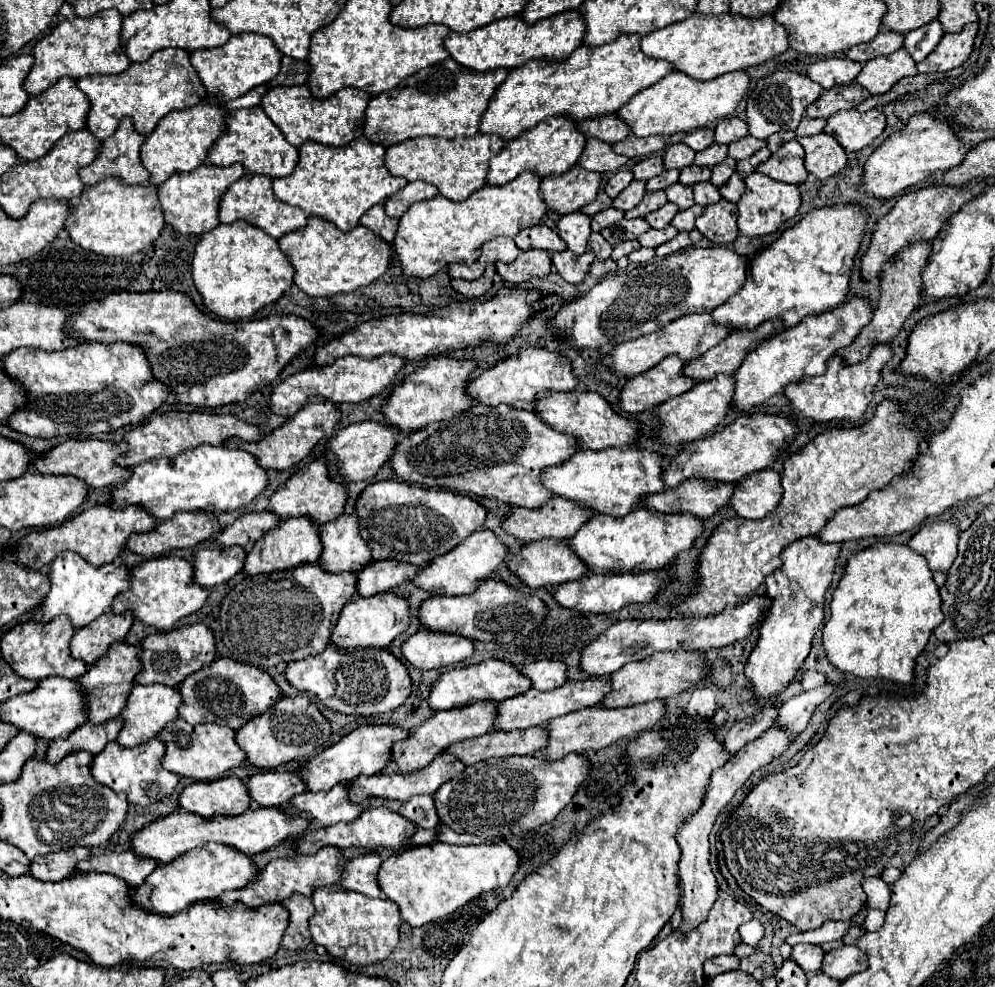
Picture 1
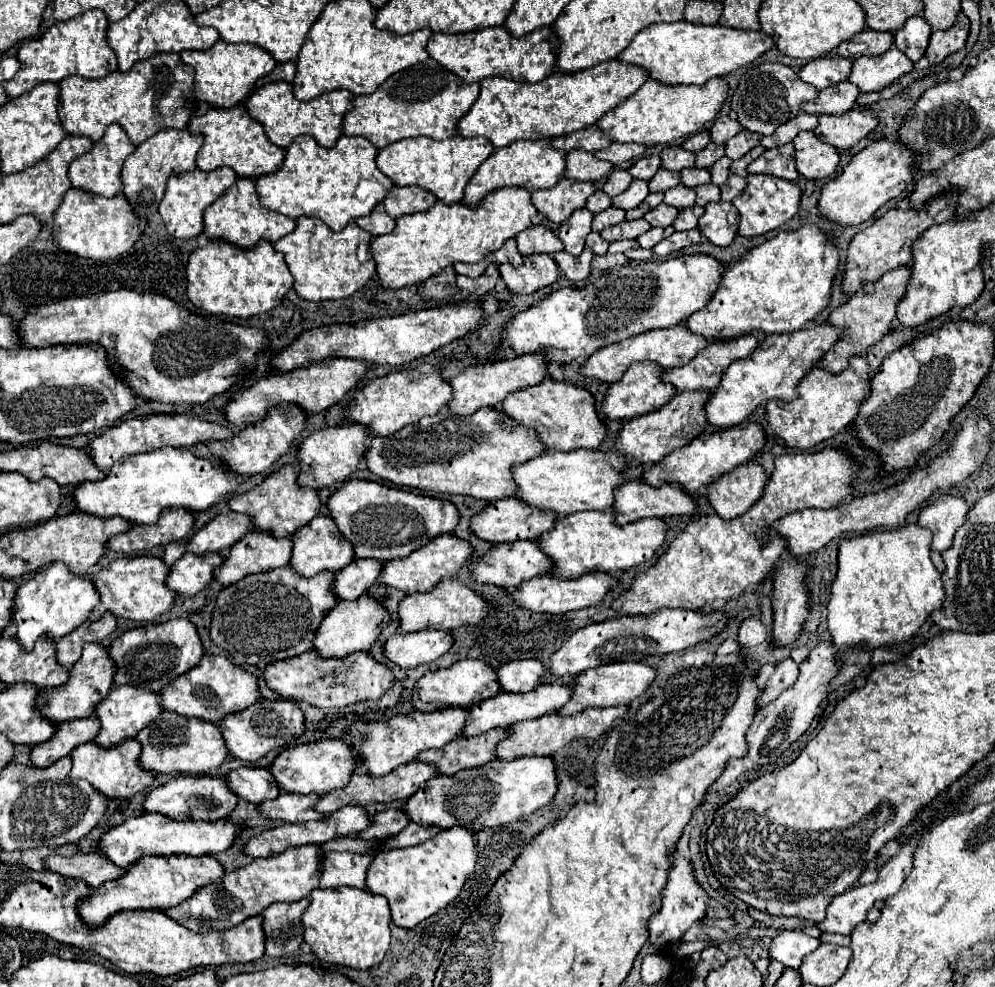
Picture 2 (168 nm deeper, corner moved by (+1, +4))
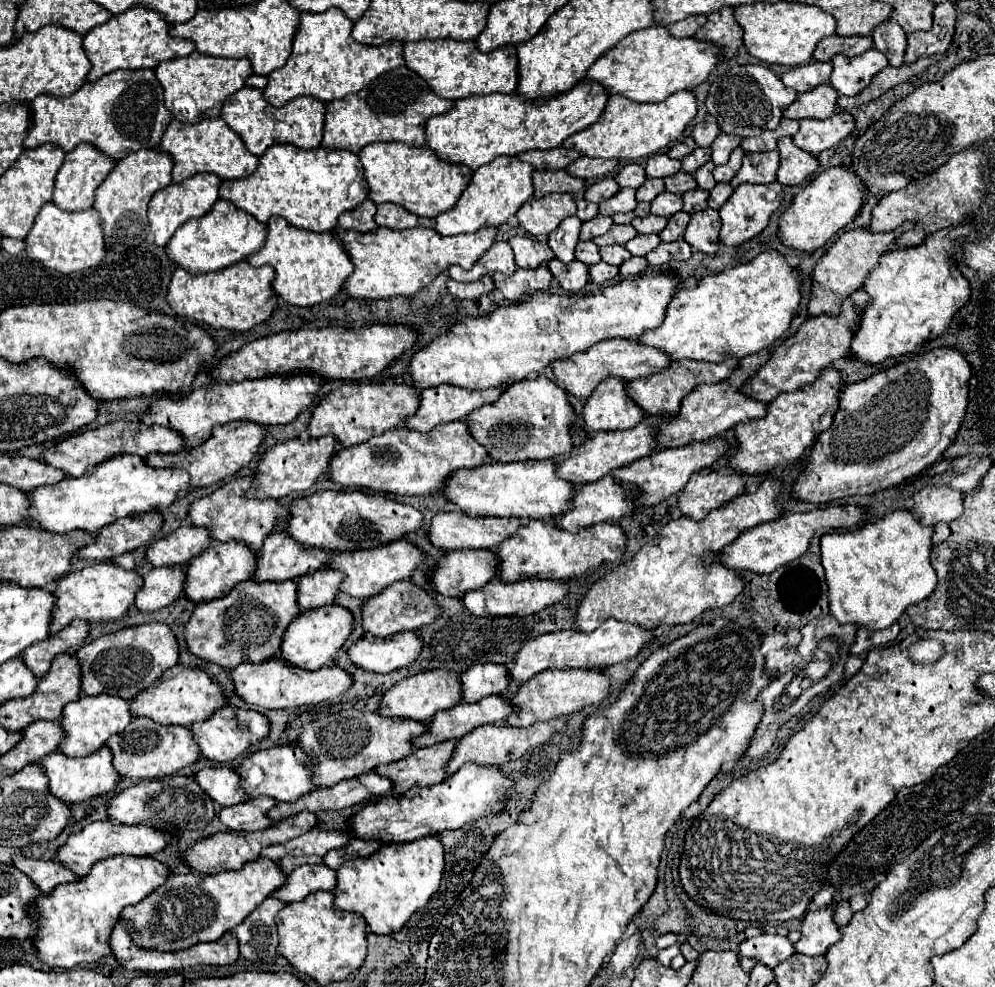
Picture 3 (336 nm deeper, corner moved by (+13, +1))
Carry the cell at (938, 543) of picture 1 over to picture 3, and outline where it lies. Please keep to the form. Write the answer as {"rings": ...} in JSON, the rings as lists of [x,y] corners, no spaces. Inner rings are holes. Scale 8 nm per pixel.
{"rings":[[[946,485],[924,487],[912,499],[912,513],[918,519],[918,523],[926,527],[932,527],[936,523],[950,523],[964,511],[962,495]]]}

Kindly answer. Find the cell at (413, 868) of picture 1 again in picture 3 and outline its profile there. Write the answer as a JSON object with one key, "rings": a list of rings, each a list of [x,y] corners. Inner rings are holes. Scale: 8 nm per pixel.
{"rings":[[[438,837],[384,845],[374,855],[352,859],[338,869],[338,885],[334,889],[336,907],[362,915],[372,933],[396,933],[404,927],[410,915],[422,909],[440,889],[444,867],[444,847]]]}

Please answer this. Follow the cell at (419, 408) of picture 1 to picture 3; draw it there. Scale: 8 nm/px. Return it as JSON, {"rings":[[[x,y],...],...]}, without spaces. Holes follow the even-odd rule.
{"rings":[[[346,383],[320,401],[310,419],[310,435],[336,435],[344,447],[360,445],[412,417],[420,407],[420,391],[410,383]]]}

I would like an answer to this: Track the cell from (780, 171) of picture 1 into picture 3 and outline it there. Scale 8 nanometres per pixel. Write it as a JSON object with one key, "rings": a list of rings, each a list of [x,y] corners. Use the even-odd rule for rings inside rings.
{"rings":[[[776,149],[768,153],[746,153],[744,163],[730,181],[730,185],[738,187],[742,183],[772,183],[776,181],[778,167],[780,167],[780,153]]]}

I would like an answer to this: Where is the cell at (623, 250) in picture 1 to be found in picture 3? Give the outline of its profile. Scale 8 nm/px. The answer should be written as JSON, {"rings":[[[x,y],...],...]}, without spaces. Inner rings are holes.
{"rings":[[[622,245],[602,247],[602,249],[600,249],[600,255],[602,255],[602,261],[606,261],[606,263],[610,263],[610,265],[620,265],[622,261],[626,261],[626,259],[632,257]]]}

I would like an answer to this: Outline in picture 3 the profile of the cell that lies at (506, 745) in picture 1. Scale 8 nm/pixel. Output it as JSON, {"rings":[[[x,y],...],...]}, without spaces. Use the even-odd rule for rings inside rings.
{"rings":[[[456,741],[414,749],[400,761],[376,767],[378,775],[388,775],[398,793],[410,787],[432,787],[448,777],[446,765],[456,749]]]}

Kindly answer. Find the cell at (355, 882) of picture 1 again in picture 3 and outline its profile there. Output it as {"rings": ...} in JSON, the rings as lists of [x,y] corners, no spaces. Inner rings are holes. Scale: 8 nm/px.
{"rings":[[[324,863],[300,865],[288,875],[288,883],[284,887],[280,887],[280,891],[276,891],[276,895],[272,895],[272,897],[292,903],[292,901],[302,901],[310,893],[320,891],[320,889],[334,891],[334,887],[336,887],[336,871],[334,869],[326,867]]]}

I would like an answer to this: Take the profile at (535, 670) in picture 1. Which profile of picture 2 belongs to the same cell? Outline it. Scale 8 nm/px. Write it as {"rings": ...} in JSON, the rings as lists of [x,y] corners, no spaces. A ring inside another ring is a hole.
{"rings":[[[538,660],[508,662],[496,670],[498,684],[506,692],[530,692],[540,684],[544,664]]]}

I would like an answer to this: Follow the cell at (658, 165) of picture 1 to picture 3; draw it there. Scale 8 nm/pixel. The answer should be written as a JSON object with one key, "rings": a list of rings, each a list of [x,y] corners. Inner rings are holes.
{"rings":[[[628,163],[628,165],[624,165],[624,167],[616,173],[616,181],[618,181],[620,187],[638,189],[638,187],[646,181],[644,167],[638,165],[638,163]]]}

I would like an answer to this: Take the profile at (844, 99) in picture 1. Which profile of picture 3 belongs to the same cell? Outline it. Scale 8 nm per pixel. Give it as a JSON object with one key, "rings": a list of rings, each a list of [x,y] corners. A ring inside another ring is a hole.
{"rings":[[[820,85],[812,91],[800,93],[798,99],[784,109],[784,117],[790,119],[804,119],[804,117],[814,117],[814,119],[828,119],[838,107],[838,93],[832,85]]]}

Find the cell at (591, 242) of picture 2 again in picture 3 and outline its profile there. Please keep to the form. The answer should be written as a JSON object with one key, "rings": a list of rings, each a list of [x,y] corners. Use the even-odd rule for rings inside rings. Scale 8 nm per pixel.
{"rings":[[[580,241],[576,245],[576,259],[580,259],[586,265],[594,265],[600,261],[600,249],[592,241]]]}

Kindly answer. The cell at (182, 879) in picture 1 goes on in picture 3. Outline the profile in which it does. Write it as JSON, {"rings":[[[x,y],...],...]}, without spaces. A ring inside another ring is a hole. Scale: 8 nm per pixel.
{"rings":[[[116,855],[112,859],[104,859],[92,867],[92,871],[78,883],[68,883],[64,887],[58,887],[50,895],[36,899],[36,921],[40,925],[38,937],[34,939],[36,951],[42,959],[52,969],[72,969],[82,963],[92,963],[98,961],[104,955],[110,955],[110,933],[114,923],[120,919],[120,913],[126,905],[136,905],[142,899],[146,899],[150,893],[154,893],[160,885],[168,881],[172,875],[170,867],[152,859],[152,857],[132,857],[132,855]]]}

